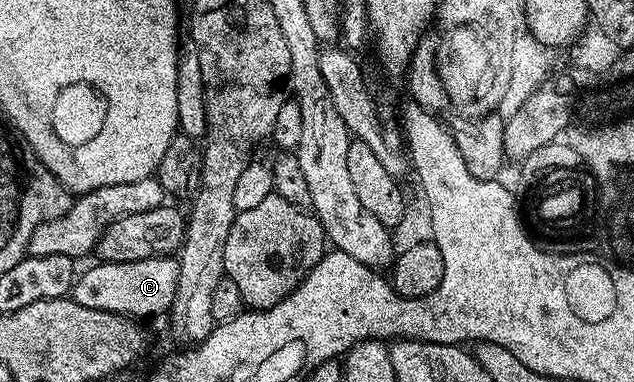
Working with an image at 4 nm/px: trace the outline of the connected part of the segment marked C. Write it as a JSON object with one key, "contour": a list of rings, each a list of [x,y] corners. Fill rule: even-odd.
{"contour":[[[165,257],[162,259],[147,259],[133,263],[101,263],[89,271],[81,270],[75,283],[72,284],[71,298],[78,301],[78,305],[86,305],[90,309],[102,309],[118,315],[141,317],[140,315],[160,315],[169,310],[174,301],[174,293],[178,289],[178,265],[176,259]]]}

